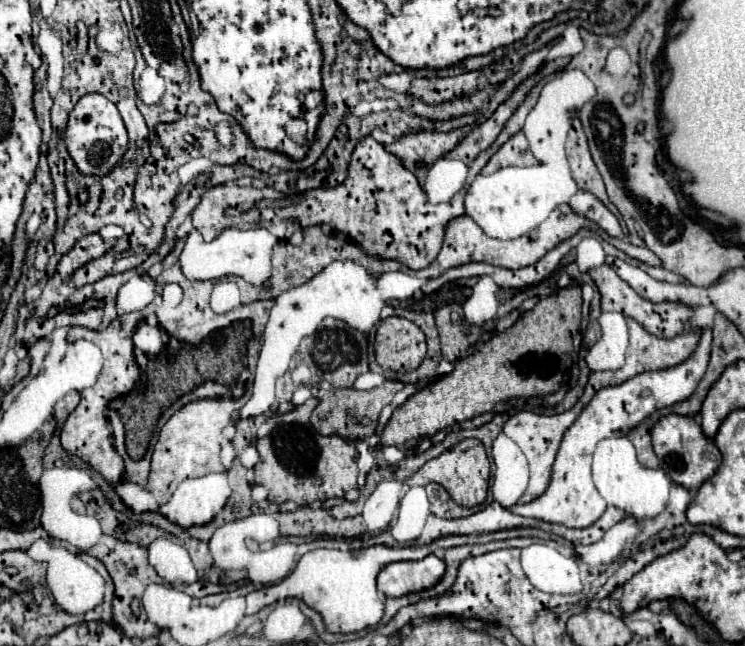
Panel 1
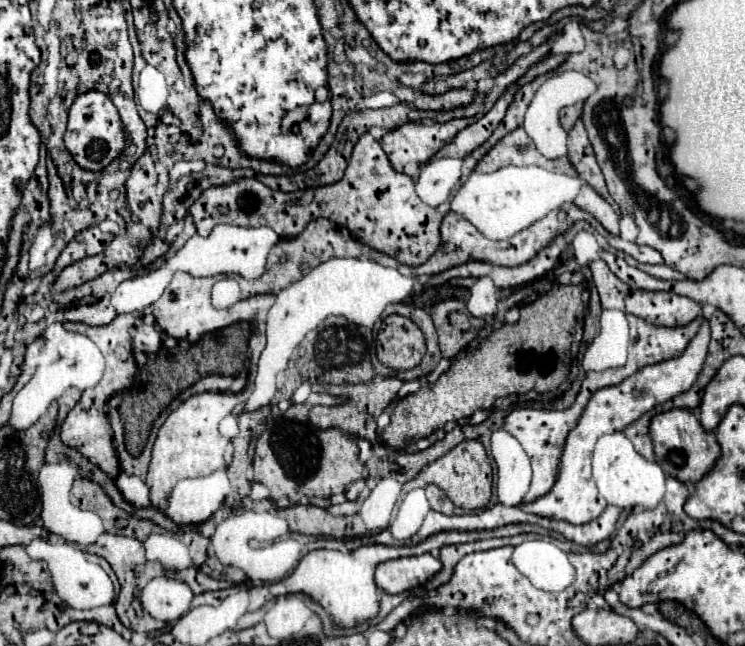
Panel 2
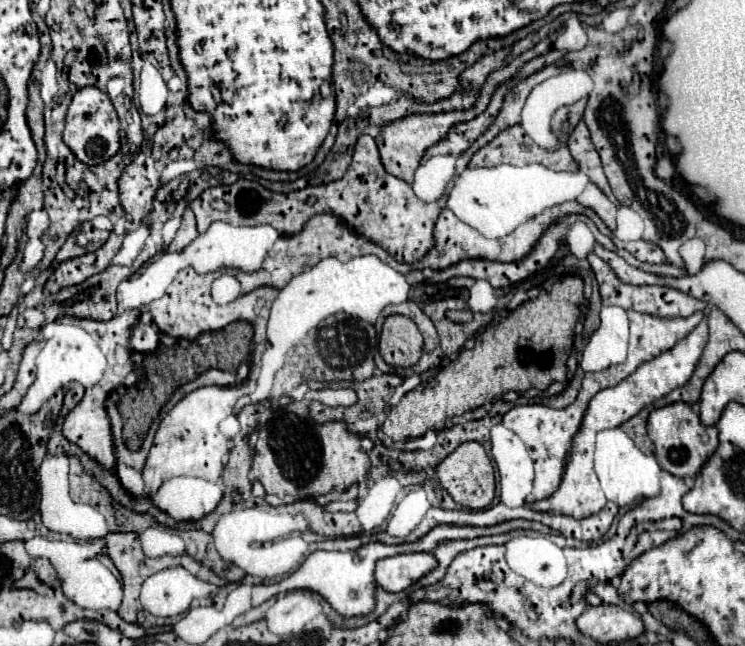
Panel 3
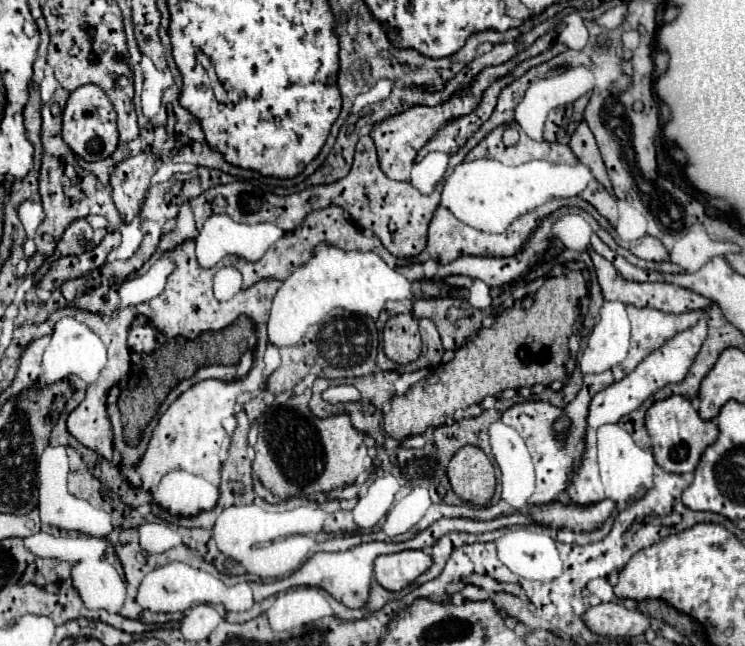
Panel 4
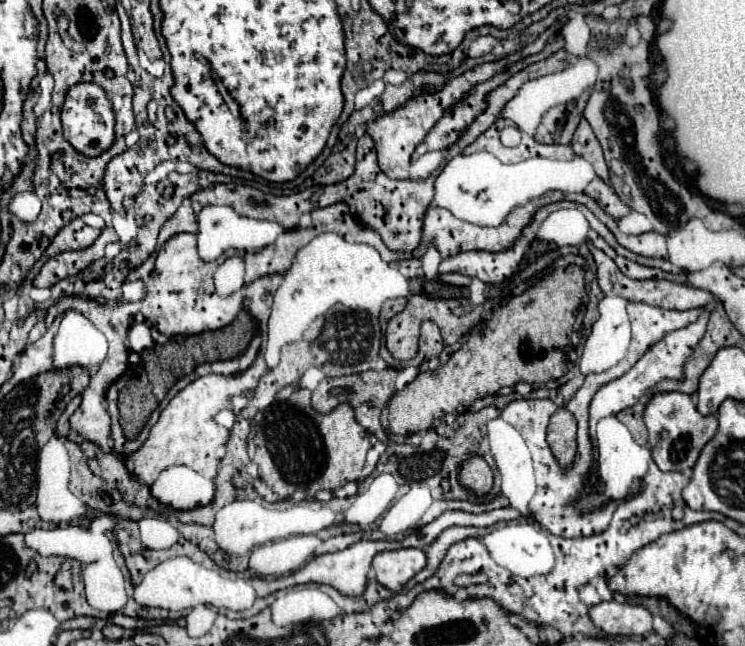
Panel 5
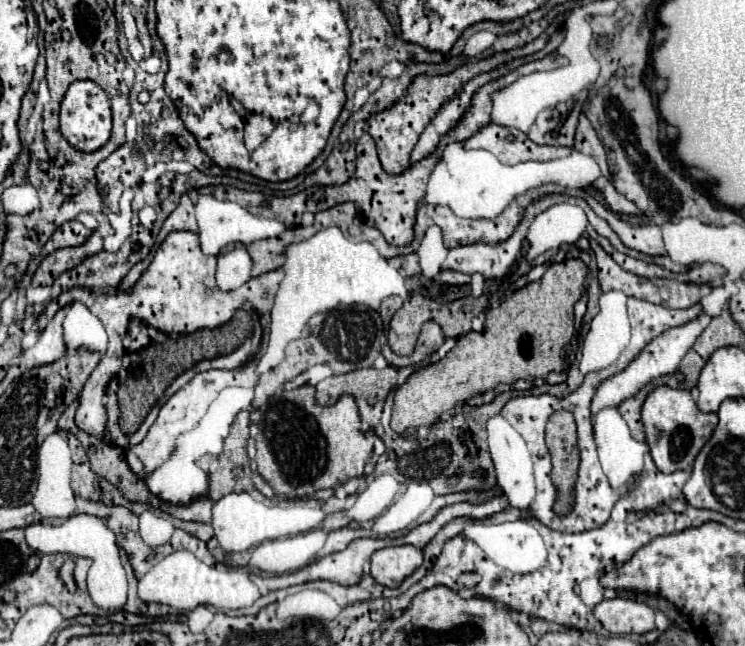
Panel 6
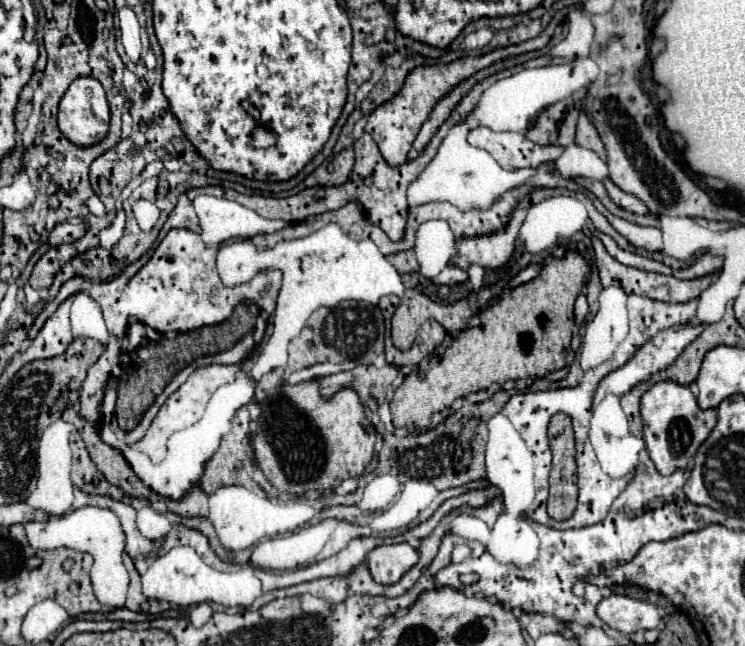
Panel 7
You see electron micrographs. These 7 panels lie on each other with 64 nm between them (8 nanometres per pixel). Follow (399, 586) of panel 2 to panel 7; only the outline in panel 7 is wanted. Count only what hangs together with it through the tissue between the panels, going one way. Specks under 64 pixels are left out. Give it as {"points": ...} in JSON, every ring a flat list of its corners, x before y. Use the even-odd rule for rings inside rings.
{"points":[[410,544,378,546,368,554,368,568,378,584,396,584,418,562,418,550]]}

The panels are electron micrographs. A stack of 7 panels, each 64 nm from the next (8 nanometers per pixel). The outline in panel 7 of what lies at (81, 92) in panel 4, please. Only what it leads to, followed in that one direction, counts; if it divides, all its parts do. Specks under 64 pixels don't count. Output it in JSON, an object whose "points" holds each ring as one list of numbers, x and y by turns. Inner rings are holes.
{"points":[[82,76,82,78,76,78,68,86,66,94,60,100,58,126,60,126,62,134,76,146,86,148,86,146,92,146,92,144,98,144,100,140,104,140,104,136,108,134,108,126,110,126,110,108,108,108,106,92,96,78]]}

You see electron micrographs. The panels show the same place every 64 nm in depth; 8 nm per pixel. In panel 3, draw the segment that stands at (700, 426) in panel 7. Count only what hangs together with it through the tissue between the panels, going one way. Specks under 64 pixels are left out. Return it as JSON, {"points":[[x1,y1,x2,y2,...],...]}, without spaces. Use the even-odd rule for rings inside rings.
{"points":[[684,402,652,410,648,418,648,436,654,442,654,456,660,468,678,478,694,478,718,448,718,430,714,426,704,426,692,408]]}

